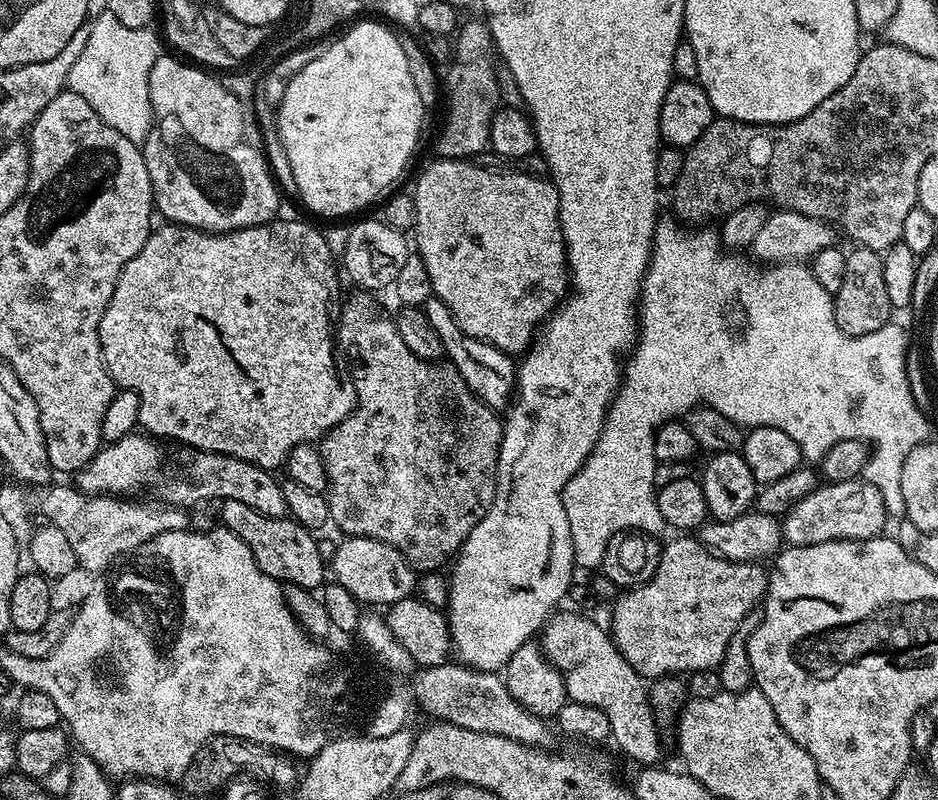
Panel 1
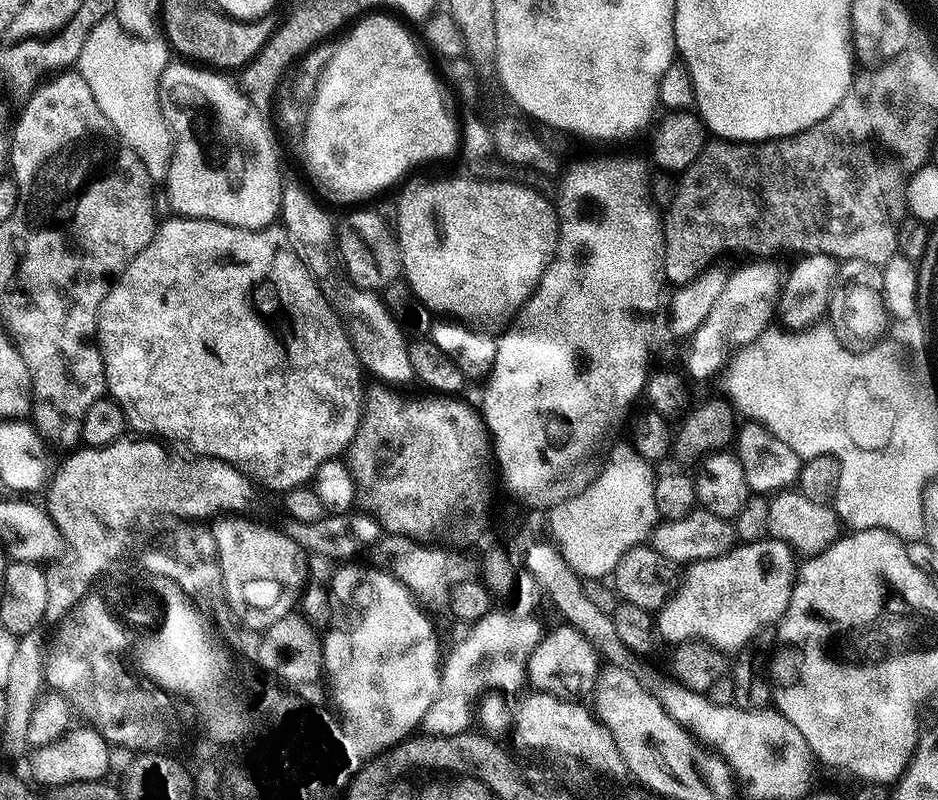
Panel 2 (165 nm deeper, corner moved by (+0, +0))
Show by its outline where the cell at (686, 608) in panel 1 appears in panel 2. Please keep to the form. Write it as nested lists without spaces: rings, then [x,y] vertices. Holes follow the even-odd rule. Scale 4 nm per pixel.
[[[761,538],[749,544],[743,542],[737,543],[725,556],[710,558],[709,560],[696,560],[694,563],[687,565],[687,567],[683,569],[684,577],[682,577],[681,580],[679,577],[674,591],[669,595],[668,600],[665,601],[662,607],[655,613],[654,628],[658,633],[659,639],[661,636],[662,639],[669,640],[669,645],[672,646],[685,642],[708,644],[709,647],[715,649],[717,652],[725,654],[736,654],[741,650],[747,649],[749,647],[748,643],[750,643],[767,624],[769,624],[769,626],[775,625],[784,616],[784,611],[786,610],[786,606],[790,600],[790,594],[792,593],[792,582],[794,579],[794,563],[792,564],[792,559],[794,559],[794,553],[788,545],[783,544],[782,541],[775,538]]]

